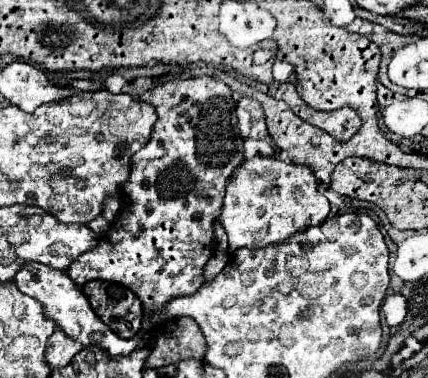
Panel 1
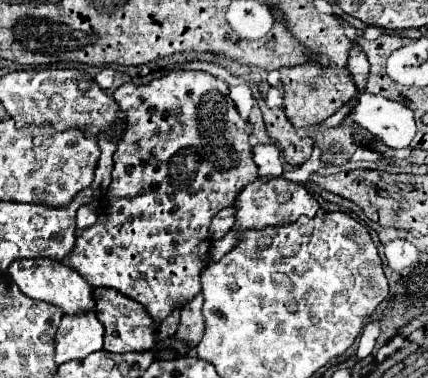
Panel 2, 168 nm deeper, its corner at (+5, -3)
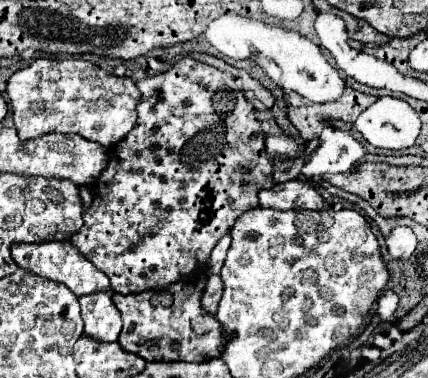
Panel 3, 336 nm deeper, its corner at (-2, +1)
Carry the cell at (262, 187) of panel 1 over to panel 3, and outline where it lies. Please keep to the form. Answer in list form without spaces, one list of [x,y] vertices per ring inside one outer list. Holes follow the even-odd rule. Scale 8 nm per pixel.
[[[290,180],[276,184],[272,190],[262,190],[260,194],[262,208],[274,210],[322,210],[322,196],[302,180]]]

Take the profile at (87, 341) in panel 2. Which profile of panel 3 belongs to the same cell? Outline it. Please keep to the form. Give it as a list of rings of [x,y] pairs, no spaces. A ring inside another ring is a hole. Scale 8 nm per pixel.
[[[112,290],[94,292],[80,296],[82,318],[84,318],[84,334],[102,342],[116,342],[122,320],[120,312],[112,302]]]

